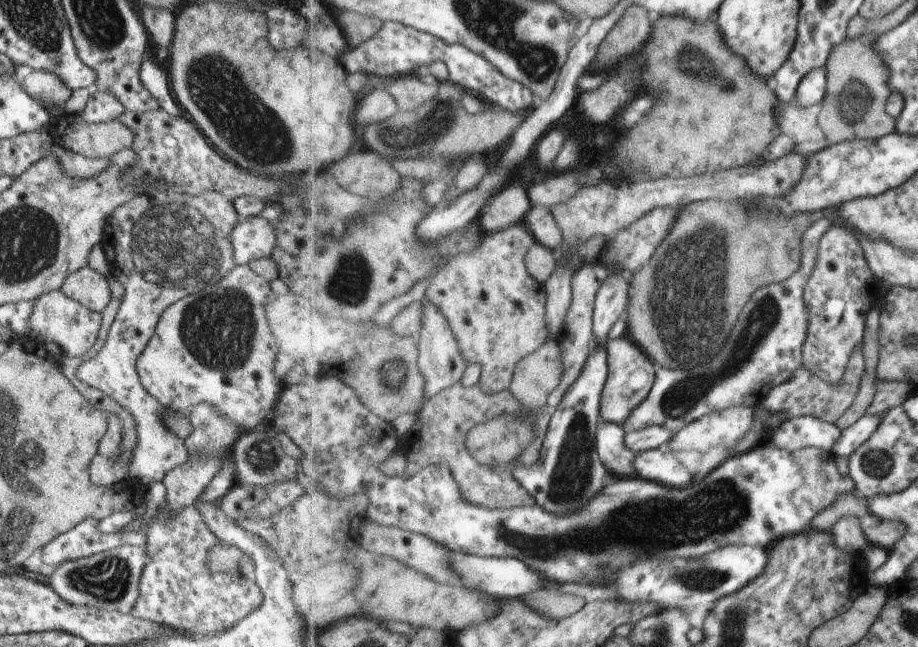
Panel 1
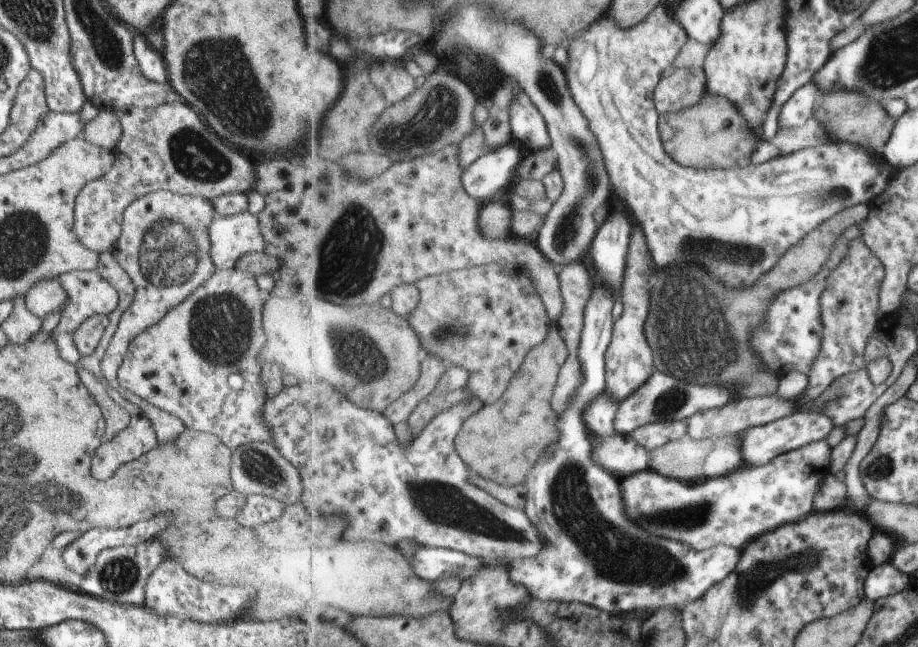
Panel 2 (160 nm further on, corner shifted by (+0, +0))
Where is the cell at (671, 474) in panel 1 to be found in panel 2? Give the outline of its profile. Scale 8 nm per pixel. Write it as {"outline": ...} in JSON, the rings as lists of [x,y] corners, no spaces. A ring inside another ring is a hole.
{"outline":[[[591,430],[592,459],[620,480],[651,470],[647,449],[623,433],[597,435]]]}

